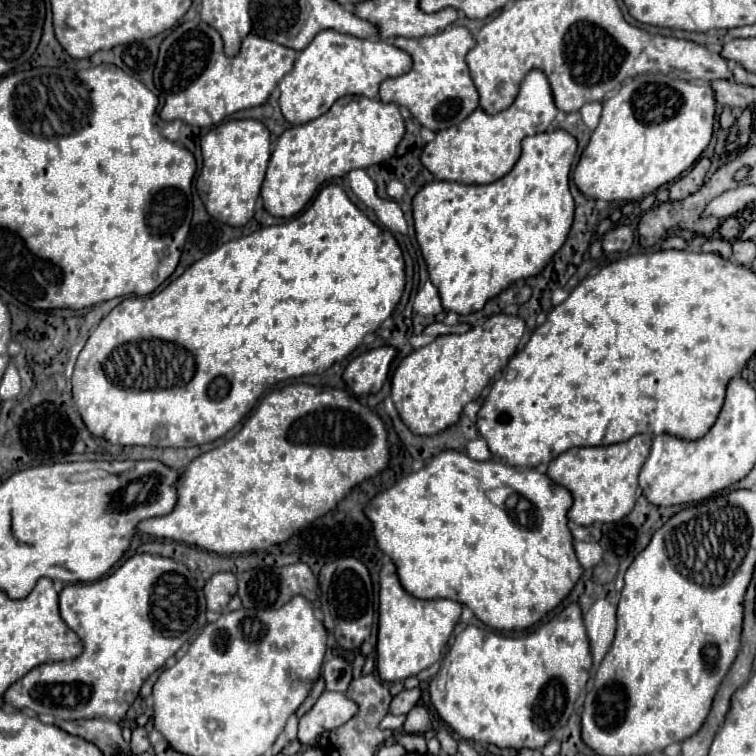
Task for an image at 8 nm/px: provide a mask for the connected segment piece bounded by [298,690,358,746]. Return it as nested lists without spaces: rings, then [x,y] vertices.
[[[324,690],[318,702],[300,718],[298,726],[300,744],[314,746],[316,738],[324,730],[334,730],[346,724],[346,720],[350,720],[354,712],[358,712],[358,706],[346,694]]]

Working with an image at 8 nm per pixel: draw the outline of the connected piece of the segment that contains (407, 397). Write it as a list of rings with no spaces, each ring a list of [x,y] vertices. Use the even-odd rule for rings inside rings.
[[[494,314],[464,334],[438,336],[428,346],[410,352],[392,374],[392,402],[402,422],[414,434],[438,434],[456,424],[462,408],[476,400],[492,378],[508,364],[524,334],[524,320]]]

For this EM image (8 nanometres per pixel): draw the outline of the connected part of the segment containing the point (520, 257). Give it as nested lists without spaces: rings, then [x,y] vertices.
[[[564,130],[542,132],[542,134],[528,136],[528,138],[522,140],[522,156],[520,156],[520,160],[500,180],[496,180],[492,184],[484,184],[484,186],[474,186],[474,184],[472,186],[466,186],[466,184],[458,184],[458,182],[438,182],[438,180],[434,180],[434,182],[428,182],[414,196],[414,200],[412,200],[412,216],[414,216],[414,228],[418,228],[418,244],[420,244],[420,250],[422,250],[424,260],[426,260],[430,280],[432,280],[432,284],[440,292],[440,300],[442,300],[444,310],[452,310],[452,312],[458,312],[458,314],[470,314],[470,312],[482,310],[484,304],[486,304],[486,300],[498,296],[512,282],[522,280],[522,278],[536,276],[548,264],[548,260],[562,248],[562,244],[564,244],[564,240],[566,240],[566,236],[570,232],[572,218],[574,218],[574,200],[572,200],[570,188],[568,188],[568,176],[570,176],[570,166],[572,166],[574,154],[576,154],[576,138],[574,136],[570,136]]]

